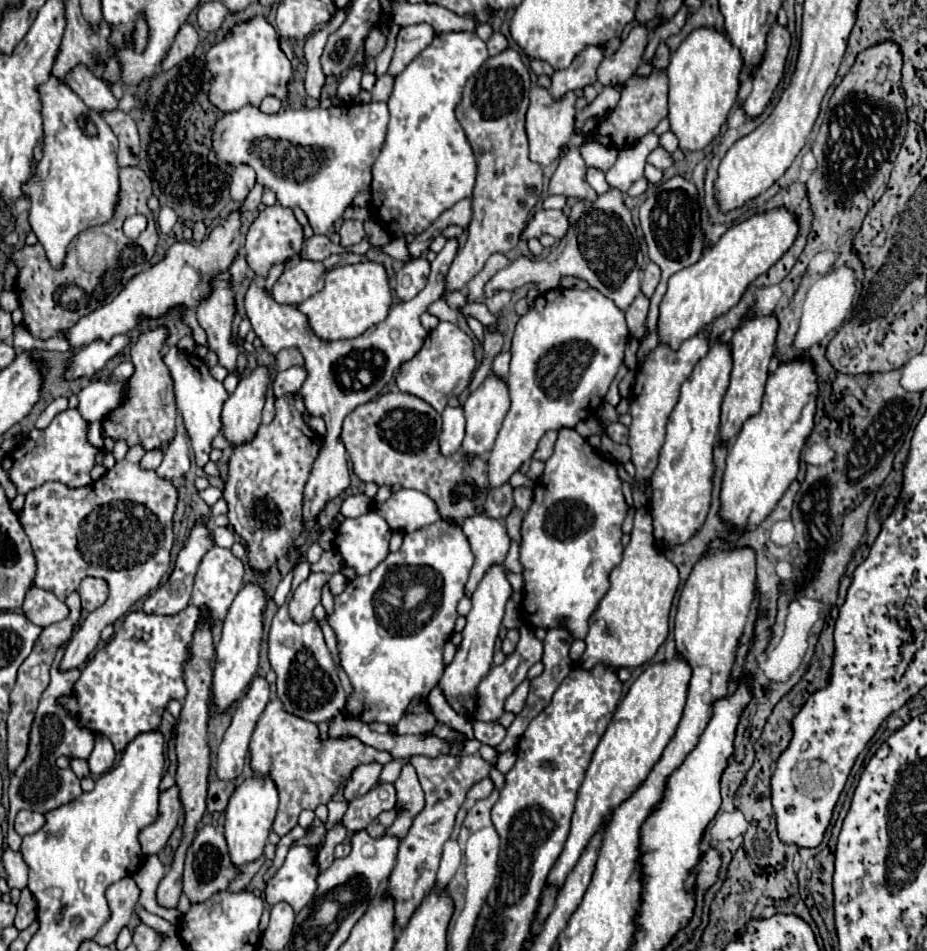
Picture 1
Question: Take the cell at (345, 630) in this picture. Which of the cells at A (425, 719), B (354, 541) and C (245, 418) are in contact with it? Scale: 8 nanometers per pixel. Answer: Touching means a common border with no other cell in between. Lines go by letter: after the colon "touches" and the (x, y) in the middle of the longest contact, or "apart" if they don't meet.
A: touches (398, 721)
B: touches (375, 566)
C: apart

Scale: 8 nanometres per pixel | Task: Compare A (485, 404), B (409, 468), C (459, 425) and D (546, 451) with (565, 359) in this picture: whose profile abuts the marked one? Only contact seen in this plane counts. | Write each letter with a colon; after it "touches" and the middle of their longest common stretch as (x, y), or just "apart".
A: touches (503, 418)
B: touches (486, 472)
C: apart
D: touches (540, 439)

